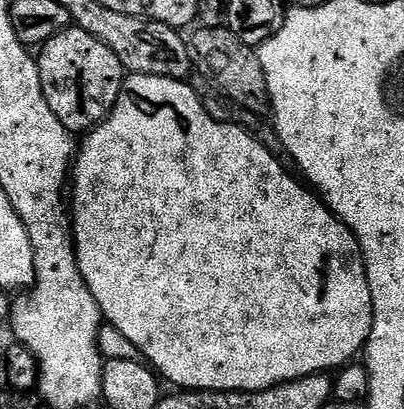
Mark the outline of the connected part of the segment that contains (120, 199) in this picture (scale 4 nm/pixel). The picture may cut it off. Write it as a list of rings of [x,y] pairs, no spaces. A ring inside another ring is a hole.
[[[129,74],[121,86],[119,100],[114,104],[113,110],[95,129],[89,131],[80,139],[79,149],[76,151],[75,161],[71,167],[71,229],[73,232],[73,245],[77,247],[79,272],[83,272],[83,280],[87,284],[87,288],[91,288],[91,296],[95,296],[95,300],[99,304],[102,319],[108,325],[114,326],[119,332],[123,332],[123,336],[127,336],[127,340],[131,340],[131,344],[135,344],[135,348],[139,348],[141,358],[166,383],[169,381],[173,388],[180,388],[185,392],[220,392],[222,390],[252,392],[266,390],[272,386],[282,386],[284,382],[294,382],[303,376],[333,372],[346,364],[352,363],[356,359],[353,357],[356,354],[358,357],[364,351],[365,343],[369,341],[369,333],[373,327],[371,288],[367,284],[365,258],[361,254],[361,246],[358,244],[356,236],[341,223],[340,218],[331,213],[329,207],[321,201],[320,197],[312,189],[306,188],[296,177],[293,179],[281,167],[280,160],[257,139],[258,135],[256,133],[245,130],[241,126],[234,126],[232,122],[223,122],[212,118],[205,105],[201,102],[200,93],[196,89],[193,91],[188,86],[189,84],[188,81],[179,78],[164,78],[163,76],[151,76],[150,74]]]

